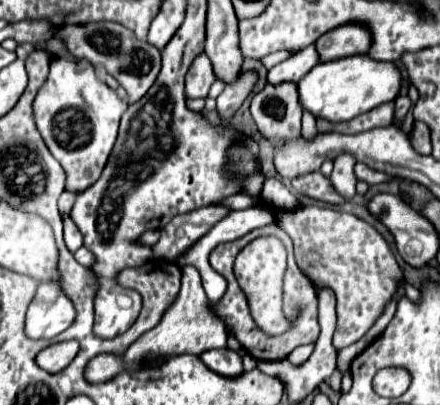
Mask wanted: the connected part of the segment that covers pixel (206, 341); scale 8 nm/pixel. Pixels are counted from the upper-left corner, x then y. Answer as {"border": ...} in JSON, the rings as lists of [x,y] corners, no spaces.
{"border":[[[184,266],[180,296],[168,308],[162,322],[156,328],[152,328],[150,332],[142,334],[134,344],[130,344],[124,354],[98,354],[96,358],[92,358],[92,362],[88,362],[88,366],[84,370],[84,378],[86,378],[86,382],[102,384],[102,382],[112,380],[116,374],[148,368],[150,364],[158,362],[160,358],[168,358],[168,356],[184,354],[184,352],[186,354],[202,354],[212,348],[226,348],[226,326],[208,308],[208,298],[202,288],[200,272],[194,266]]]}

